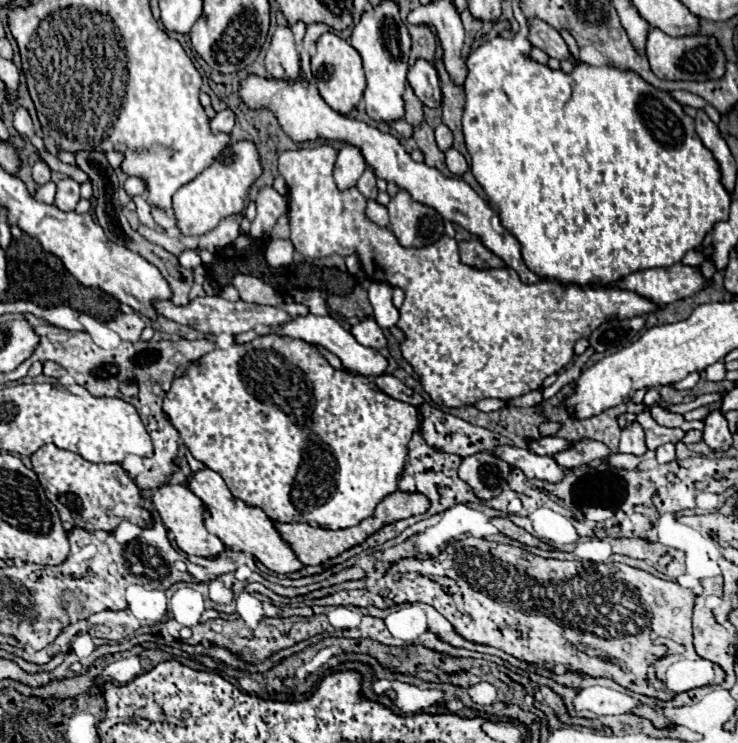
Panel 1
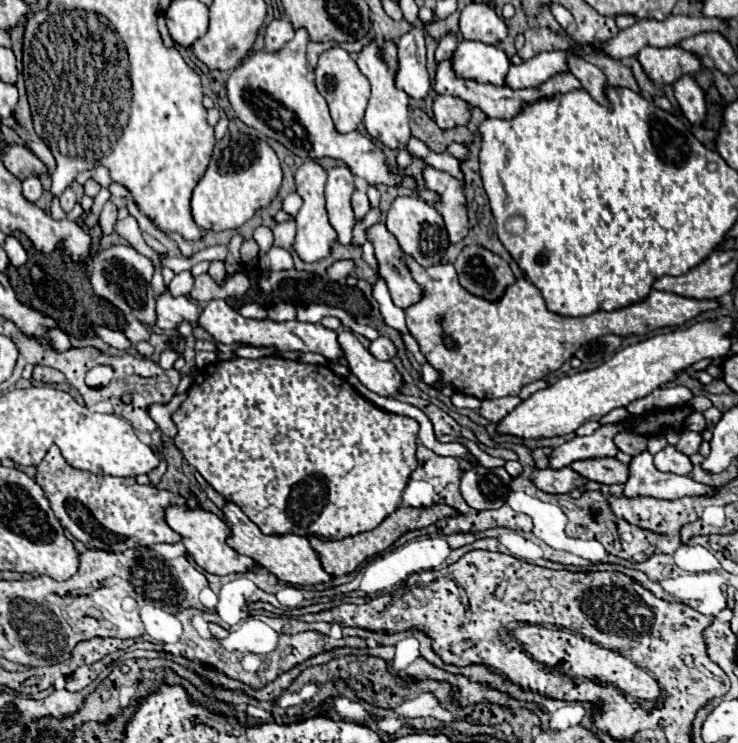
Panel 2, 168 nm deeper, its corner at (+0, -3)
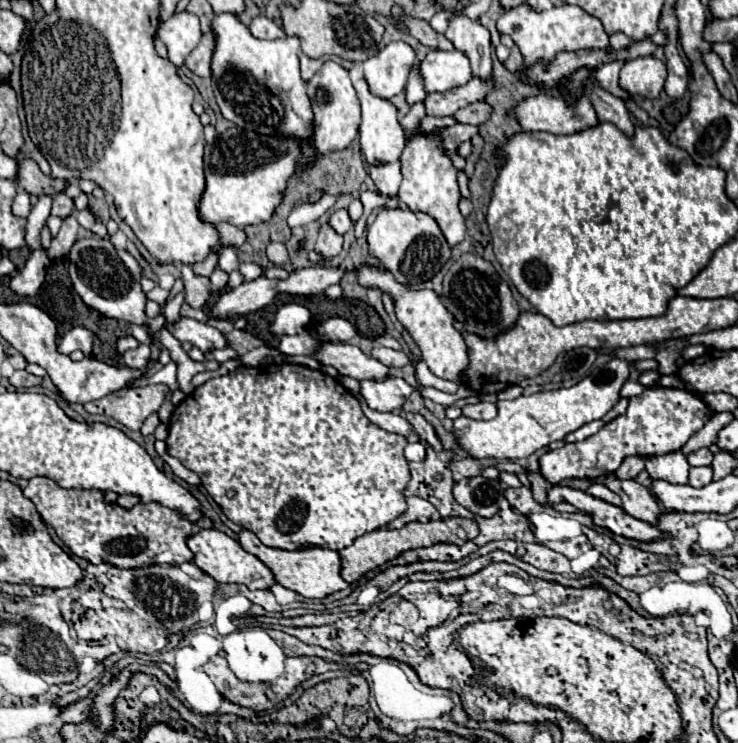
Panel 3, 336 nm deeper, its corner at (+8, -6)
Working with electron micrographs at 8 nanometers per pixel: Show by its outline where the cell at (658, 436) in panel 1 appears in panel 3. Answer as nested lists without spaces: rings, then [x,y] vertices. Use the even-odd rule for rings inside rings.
[[[700,448],[698,452],[692,452],[688,456],[688,464],[690,466],[710,466],[712,458],[714,458],[714,454],[710,452],[710,448]]]

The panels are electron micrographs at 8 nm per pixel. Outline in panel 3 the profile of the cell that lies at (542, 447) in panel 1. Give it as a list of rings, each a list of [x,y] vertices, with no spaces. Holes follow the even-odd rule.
[[[648,388],[640,396],[630,398],[630,404],[624,414],[614,418],[612,422],[604,424],[594,436],[564,444],[558,450],[550,450],[540,456],[540,474],[550,482],[558,484],[566,478],[586,478],[594,480],[598,476],[614,474],[622,460],[628,456],[642,456],[652,458],[660,454],[670,454],[680,450],[692,434],[696,434],[710,418],[714,410],[702,400],[700,394],[682,388]]]

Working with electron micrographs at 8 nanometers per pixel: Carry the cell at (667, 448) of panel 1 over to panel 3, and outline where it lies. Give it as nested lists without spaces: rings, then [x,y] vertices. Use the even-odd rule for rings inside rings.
[[[678,450],[672,454],[646,458],[646,472],[652,480],[666,480],[670,484],[688,484],[690,464],[686,456]]]

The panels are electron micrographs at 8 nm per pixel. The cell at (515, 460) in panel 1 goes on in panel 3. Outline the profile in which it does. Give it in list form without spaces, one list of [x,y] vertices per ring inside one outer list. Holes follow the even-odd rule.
[[[552,486],[552,490],[548,492],[548,504],[558,504],[558,502],[574,504],[580,512],[586,512],[592,516],[594,526],[608,528],[612,534],[618,534],[630,540],[654,542],[666,536],[666,532],[658,530],[656,526],[642,522],[638,518],[632,518],[622,508],[612,506],[604,500],[592,498],[588,492],[582,492],[582,490],[574,490],[568,486]]]

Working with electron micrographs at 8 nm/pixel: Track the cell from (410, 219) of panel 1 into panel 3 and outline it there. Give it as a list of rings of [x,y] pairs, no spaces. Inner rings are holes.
[[[406,206],[398,210],[382,210],[368,226],[366,240],[370,256],[380,260],[384,268],[394,274],[396,282],[404,286],[418,286],[420,282],[434,278],[452,256],[450,244],[440,232],[436,220],[422,212],[410,212]]]

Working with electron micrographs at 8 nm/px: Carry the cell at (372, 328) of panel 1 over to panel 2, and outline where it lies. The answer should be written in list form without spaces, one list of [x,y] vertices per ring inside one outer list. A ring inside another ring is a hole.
[[[378,337],[376,341],[372,341],[370,347],[368,347],[368,351],[370,351],[376,359],[382,359],[382,361],[388,361],[388,359],[392,359],[392,357],[396,355],[394,343],[392,343],[390,339],[386,339],[386,337]]]

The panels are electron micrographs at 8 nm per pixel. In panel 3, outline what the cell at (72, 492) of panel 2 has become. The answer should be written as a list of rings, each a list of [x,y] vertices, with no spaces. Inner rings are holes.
[[[32,478],[24,488],[24,496],[34,502],[44,522],[48,522],[58,538],[78,558],[90,564],[114,564],[118,568],[140,568],[144,564],[182,564],[192,562],[188,538],[200,528],[184,522],[180,514],[164,510],[160,504],[136,504],[132,510],[118,504],[104,504],[104,492],[98,490],[64,490],[50,478]]]

